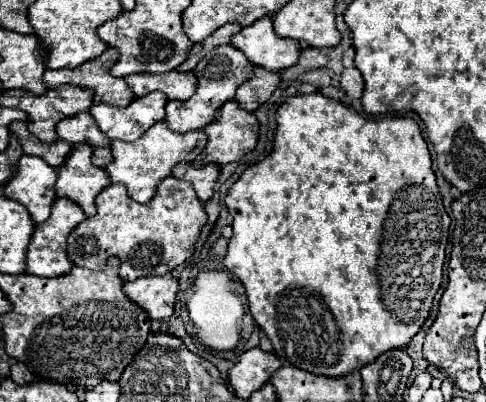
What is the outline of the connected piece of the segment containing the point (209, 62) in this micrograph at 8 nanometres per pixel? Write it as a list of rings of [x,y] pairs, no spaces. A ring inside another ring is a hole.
[[[220,46],[212,50],[208,56],[200,60],[200,64],[194,68],[194,74],[198,78],[196,94],[186,102],[168,102],[166,110],[166,124],[170,130],[186,134],[190,130],[202,130],[216,118],[216,112],[224,106],[224,102],[232,100],[236,96],[236,90],[240,84],[244,84],[248,78],[254,76],[254,64],[234,46]]]

